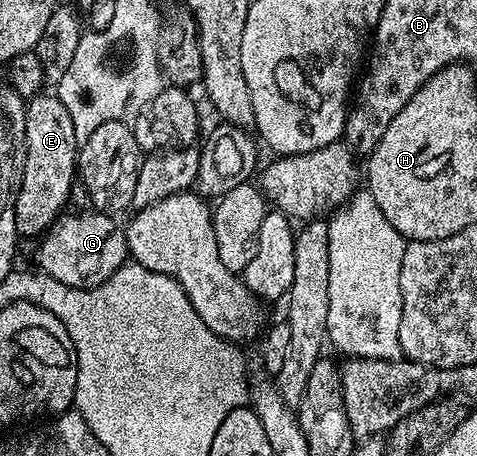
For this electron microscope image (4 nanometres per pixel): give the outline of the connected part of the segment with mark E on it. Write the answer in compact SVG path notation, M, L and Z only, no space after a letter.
M55 93L31 96L24 108L24 116L24 172L16 193L16 234L40 237L65 210L64 202L72 191L72 179L74 183L78 175L78 140L74 121L70 121L66 105L62 105L60 96Z

